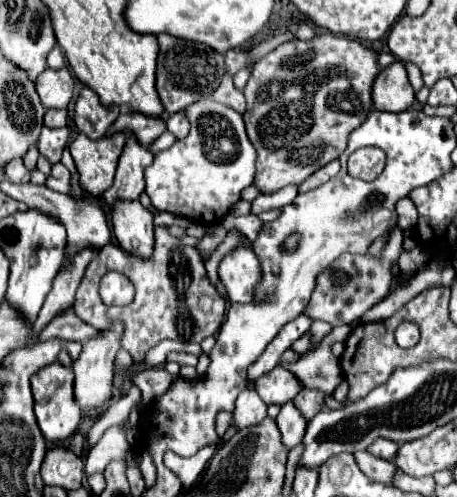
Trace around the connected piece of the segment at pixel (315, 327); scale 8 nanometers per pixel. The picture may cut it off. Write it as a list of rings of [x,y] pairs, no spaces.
[[[315,321],[315,323],[311,325],[311,329],[309,329],[309,331],[313,333],[313,347],[311,347],[311,349],[315,349],[315,347],[319,345],[319,341],[321,341],[331,329],[333,329],[331,325],[325,325],[325,323],[321,323],[321,321]]]

